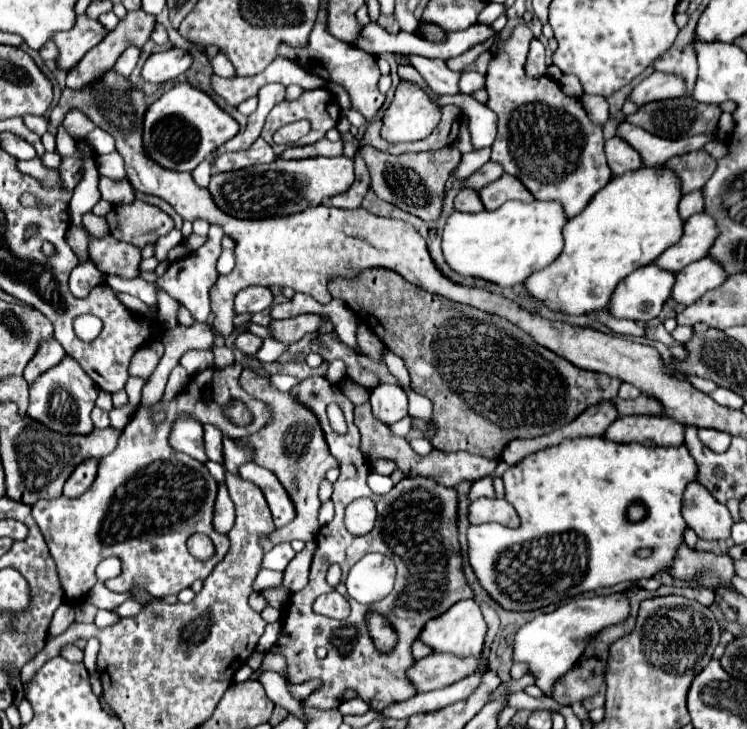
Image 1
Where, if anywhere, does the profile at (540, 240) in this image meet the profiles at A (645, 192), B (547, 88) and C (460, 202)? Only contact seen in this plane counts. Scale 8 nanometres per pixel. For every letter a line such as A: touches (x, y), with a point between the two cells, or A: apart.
A: touches (552, 260)
B: touches (557, 202)
C: touches (470, 212)

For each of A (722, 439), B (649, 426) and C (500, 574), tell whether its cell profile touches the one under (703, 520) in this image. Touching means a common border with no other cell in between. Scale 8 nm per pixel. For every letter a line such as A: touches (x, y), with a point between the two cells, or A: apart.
A: apart
B: apart
C: touches (682, 502)

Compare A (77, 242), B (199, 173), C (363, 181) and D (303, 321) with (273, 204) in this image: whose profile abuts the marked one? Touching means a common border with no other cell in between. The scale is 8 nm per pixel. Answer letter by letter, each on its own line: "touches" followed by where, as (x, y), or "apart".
A: apart
B: touches (209, 179)
C: touches (349, 187)
D: apart

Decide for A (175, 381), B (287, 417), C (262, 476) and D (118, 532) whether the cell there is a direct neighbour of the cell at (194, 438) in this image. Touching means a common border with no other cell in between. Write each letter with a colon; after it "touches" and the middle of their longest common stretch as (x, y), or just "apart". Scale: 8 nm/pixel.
A: apart
B: apart
C: apart
D: touches (169, 433)

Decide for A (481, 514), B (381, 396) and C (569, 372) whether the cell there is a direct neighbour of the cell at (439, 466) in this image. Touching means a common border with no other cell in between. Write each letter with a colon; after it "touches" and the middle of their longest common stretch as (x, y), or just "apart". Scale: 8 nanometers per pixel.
A: apart
B: touches (375, 417)
C: touches (467, 452)

